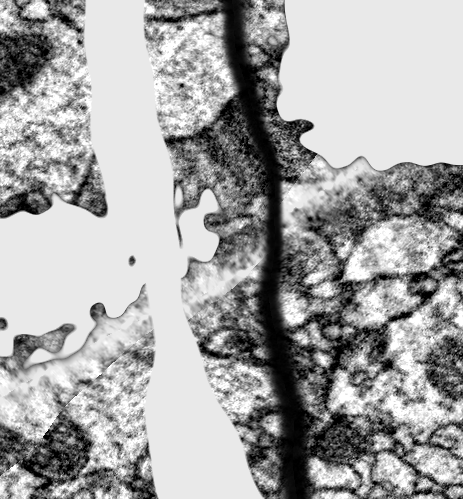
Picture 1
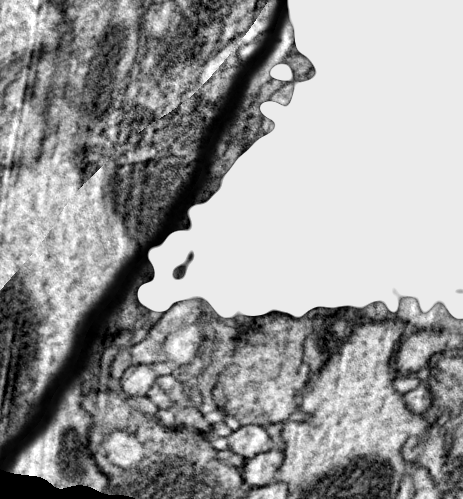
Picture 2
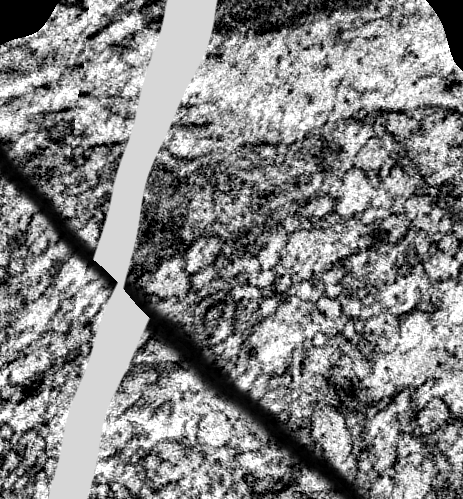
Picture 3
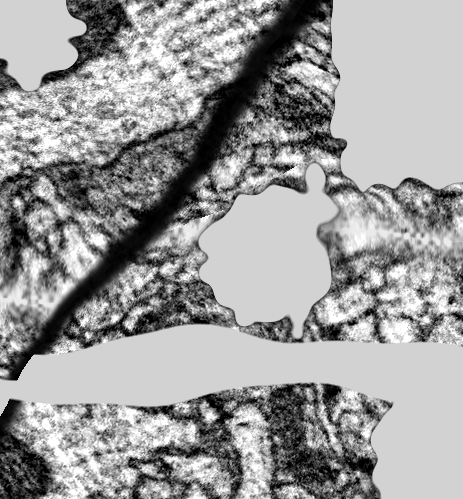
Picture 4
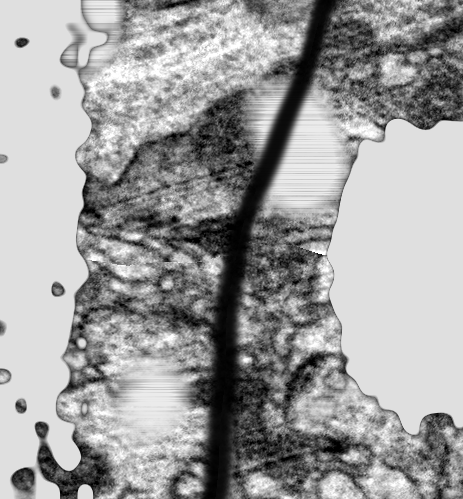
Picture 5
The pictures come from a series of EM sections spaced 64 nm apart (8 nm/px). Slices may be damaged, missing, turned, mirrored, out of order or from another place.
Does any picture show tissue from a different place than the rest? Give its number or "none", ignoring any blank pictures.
none

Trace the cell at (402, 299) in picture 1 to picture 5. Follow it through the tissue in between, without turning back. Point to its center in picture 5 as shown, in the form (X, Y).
(335, 334)

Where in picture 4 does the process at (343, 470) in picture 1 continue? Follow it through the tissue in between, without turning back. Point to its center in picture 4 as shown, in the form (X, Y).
(291, 495)

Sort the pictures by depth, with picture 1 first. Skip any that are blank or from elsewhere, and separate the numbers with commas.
1, 2, 5, 4, 3

